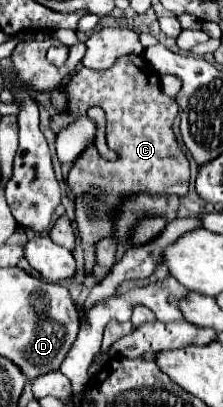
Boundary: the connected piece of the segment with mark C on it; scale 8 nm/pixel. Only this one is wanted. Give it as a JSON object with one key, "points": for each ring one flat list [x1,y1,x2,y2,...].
{"points":[[124,55,120,57,112,69,96,71,82,67,66,85,66,93,70,97,70,115,54,115,52,131,60,129,60,125,68,125,74,115,86,115,88,107,102,107,106,117,114,121,110,131,110,149,118,153,114,163,104,161,96,147,88,149,84,157,76,159,68,185,76,199,76,223,82,237,86,271,92,271,96,261,96,243,102,237,112,235,112,217,116,213,118,203,126,193,174,193,178,197,188,195,190,167,184,151,178,147,172,123,178,115,178,103,160,93,160,75,148,65,144,57]]}

